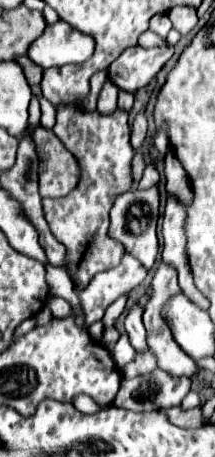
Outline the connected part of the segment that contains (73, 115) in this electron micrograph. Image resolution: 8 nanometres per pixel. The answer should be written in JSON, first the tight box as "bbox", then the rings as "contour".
{"bbox":[43,103,133,289],"contour":[[[81,103],[75,107],[61,105],[61,109],[57,109],[57,123],[53,133],[77,159],[81,179],[79,185],[63,199],[43,199],[43,209],[51,233],[67,247],[69,271],[77,281],[77,289],[83,289],[99,271],[107,271],[121,261],[123,245],[109,235],[109,209],[117,195],[133,187],[129,169],[133,157],[130,132],[129,114],[118,108],[107,117],[99,115],[97,111],[85,113]]]}

